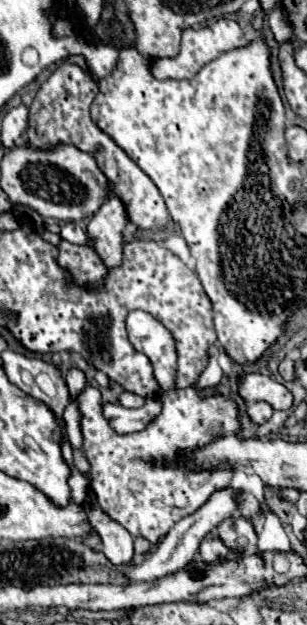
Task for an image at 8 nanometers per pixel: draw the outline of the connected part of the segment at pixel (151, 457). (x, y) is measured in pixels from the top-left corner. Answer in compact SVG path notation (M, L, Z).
M133 310L127 316L127 332L129 342L135 350L143 352L151 360L153 376L155 376L155 380L161 388L159 390L159 400L163 404L161 414L155 416L141 432L121 436L121 434L113 432L113 428L101 416L101 394L99 394L99 390L93 388L93 386L87 386L85 392L79 396L83 452L85 452L85 456L91 464L91 480L93 482L91 482L89 490L93 494L97 494L99 506L115 522L119 522L123 528L127 528L133 536L143 536L151 544L159 544L177 520L181 520L181 518L193 514L197 508L201 508L201 504L205 504L205 500L217 488L225 488L225 484L231 484L233 470L227 470L225 464L221 464L217 470L187 470L185 466L179 464L179 460L185 460L187 454L211 444L215 438L221 438L225 432L239 434L239 430L241 430L239 408L237 408L235 400L225 398L223 394L201 394L195 388L185 388L185 390L175 388L177 352L175 352L171 332L159 320L153 320L153 316L149 316L143 310Z

